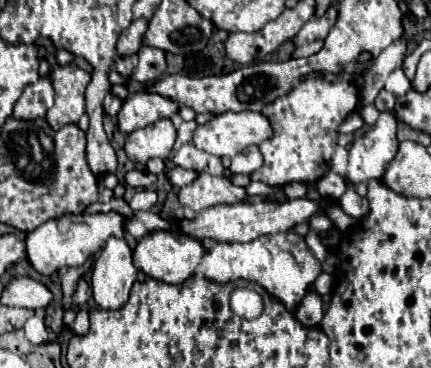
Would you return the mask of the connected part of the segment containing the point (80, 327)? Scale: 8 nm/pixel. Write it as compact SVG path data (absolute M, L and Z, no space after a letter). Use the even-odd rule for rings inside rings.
M86 308L78 310L72 330L74 330L74 334L78 334L78 336L84 336L84 334L90 330L90 316L88 316L88 310L86 310Z

